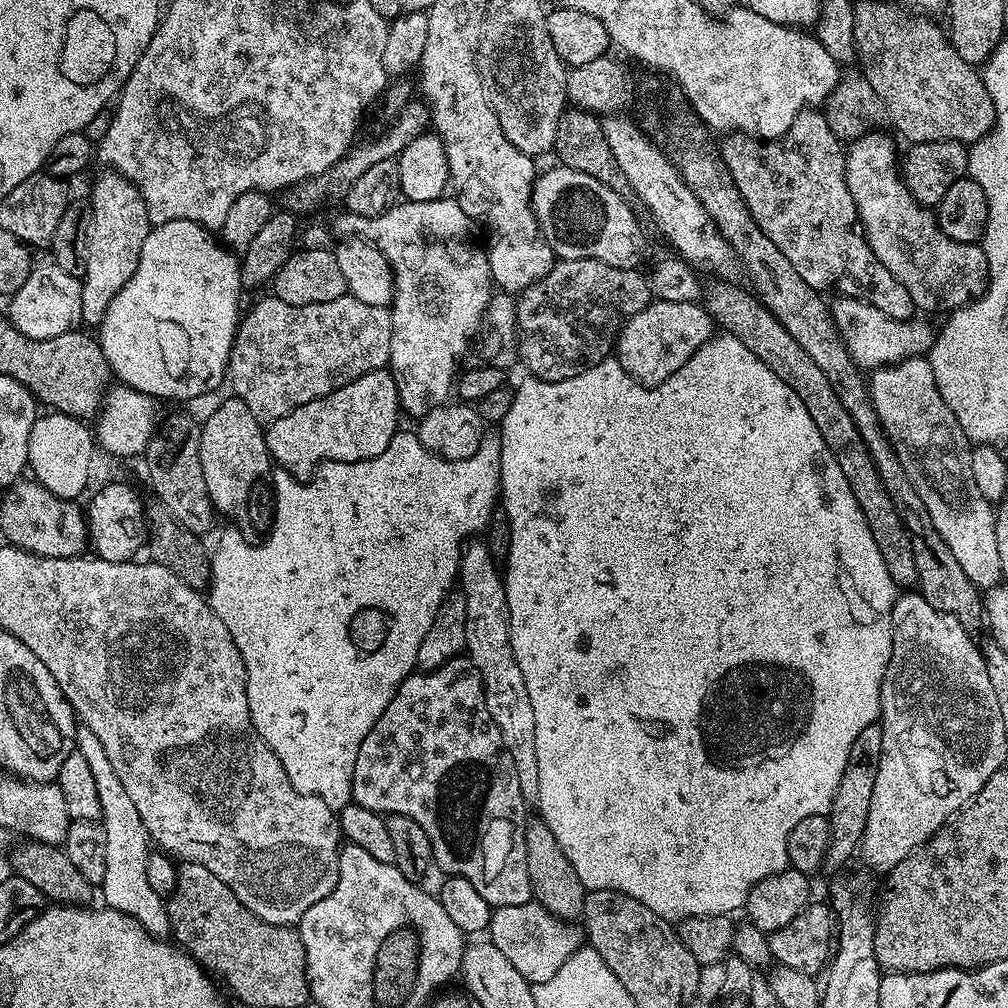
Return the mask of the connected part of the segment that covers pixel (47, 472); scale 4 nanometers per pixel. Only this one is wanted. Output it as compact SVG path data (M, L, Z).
M57 412L46 414L37 417L31 427L30 442L27 443L29 471L37 483L60 499L79 499L90 478L92 450L96 448L93 433L83 421L74 416Z

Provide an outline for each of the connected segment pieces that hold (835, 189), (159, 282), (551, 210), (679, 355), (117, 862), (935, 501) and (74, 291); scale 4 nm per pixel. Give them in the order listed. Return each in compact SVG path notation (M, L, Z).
M804 109L778 140L763 141L734 131L721 140L719 154L754 222L786 254L790 266L802 274L802 282L821 294L836 292L832 294L865 300L890 318L913 319L917 306L906 286L878 262L858 227L854 198L850 198L844 173L846 148L830 130L823 111Z
M175 220L174 222L155 225L149 231L146 242L142 242L142 254L138 258L138 270L134 270L130 282L126 282L126 286L122 286L122 290L114 298L114 302L110 302L110 306L104 315L104 321L98 326L100 349L106 358L106 362L112 367L113 377L121 385L138 390L147 396L155 396L161 401L196 400L199 396L214 391L220 383L223 385L228 371L228 359L232 353L232 343L236 337L236 329L242 319L240 292L242 293L240 261L229 249L224 247L223 243L209 229L189 220Z
M563 166L555 167L537 175L536 183L532 185L532 209L540 229L544 231L546 242L550 242L557 257L561 260L590 258L606 262L606 266L639 269L648 252L648 240L644 237L644 228L635 210L627 204L629 201L610 190L610 186L598 182L598 178L590 178L590 174L582 174Z
M656 300L648 304L646 310L626 321L616 339L614 356L619 360L622 370L626 370L626 374L633 376L638 383L649 386L661 384L713 335L712 315L699 303Z
M83 726L77 727L76 748L82 754L82 758L86 758L90 770L94 770L94 787L98 790L100 807L99 821L104 825L106 834L106 878L102 885L103 903L122 914L135 916L136 921L148 931L150 936L167 937L170 925L165 897L154 894L146 878L146 858L150 851L150 837L138 814L138 809L134 807L130 794L126 794L118 774L114 774L114 766L110 766L110 758L106 758L106 749L102 747L102 742L94 738L91 730Z
M909 356L907 360L899 360L887 368L878 368L871 373L868 380L868 398L878 414L878 422L886 434L894 454L906 470L911 485L922 498L927 513L934 524L934 529L954 554L959 565L970 582L979 590L995 588L1001 583L1000 559L998 558L998 534L996 533L996 508L993 501L982 498L978 486L974 483L974 474L970 470L970 441L962 430L958 418L954 418L954 410L946 406L946 398L938 390L934 382L934 372L930 370L924 356Z
M47 262L33 267L32 273L22 282L17 292L11 293L12 305L6 313L7 319L26 338L41 340L54 338L58 334L73 331L81 323L82 312L82 280L79 275L62 270L55 262Z

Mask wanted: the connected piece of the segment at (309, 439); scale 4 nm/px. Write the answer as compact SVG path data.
M379 368L346 386L290 410L264 428L268 453L283 471L297 478L311 477L328 460L354 462L369 460L386 446L398 431L396 419L402 416L396 383L388 368Z

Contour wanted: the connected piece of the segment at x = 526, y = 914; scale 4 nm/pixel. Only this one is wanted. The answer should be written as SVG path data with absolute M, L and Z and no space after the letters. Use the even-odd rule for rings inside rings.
M535 902L522 906L497 908L492 914L490 943L498 946L498 950L502 950L502 954L506 954L510 966L514 966L514 970L518 970L518 974L522 974L522 978L526 978L533 986L538 986L542 982L550 982L550 978L554 978L554 974L558 974L562 970L566 961L573 959L579 953L576 951L580 948L580 940L582 944L582 932L575 923L563 920L561 916L550 914L550 910L546 910Z

